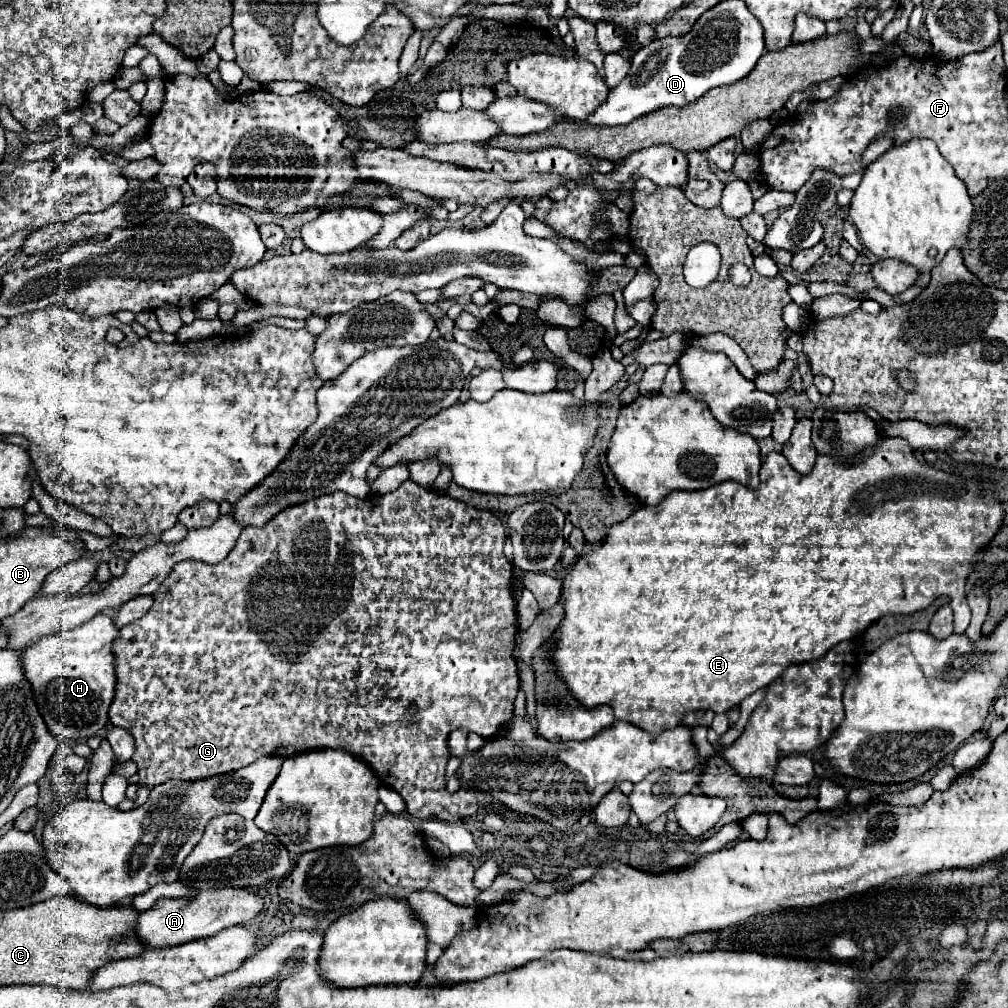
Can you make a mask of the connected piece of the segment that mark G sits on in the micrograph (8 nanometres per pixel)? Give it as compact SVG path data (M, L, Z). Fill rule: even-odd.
M408 479L396 491L386 495L368 495L366 499L356 499L348 493L336 491L294 505L278 513L262 529L246 527L236 547L222 563L176 563L172 573L154 593L154 605L150 611L142 619L124 625L114 643L118 685L108 715L112 725L130 731L136 741L132 761L138 765L140 783L154 787L166 779L196 781L236 771L262 755L290 757L308 749L338 747L366 761L376 771L380 781L404 799L412 817L428 819L432 815L442 821L458 821L474 815L478 811L474 793L466 789L454 795L446 793L444 751L448 751L448 735L454 729L466 729L488 739L512 719L514 697L520 689L518 667L512 657L518 633L518 613L512 593L512 563L502 551L504 535L506 529L492 511L468 507L466 503L460 503L448 495L418 487L418 483ZM408 705L418 707L416 721L406 717Z

